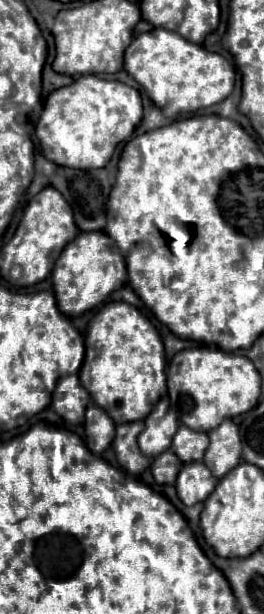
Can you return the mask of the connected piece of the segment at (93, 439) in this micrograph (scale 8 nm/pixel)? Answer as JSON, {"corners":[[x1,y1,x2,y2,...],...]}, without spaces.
{"corners":[[99,406,87,408,87,420,85,420,85,436,87,436,87,448,97,454,111,446,115,434,113,420,101,410]]}

